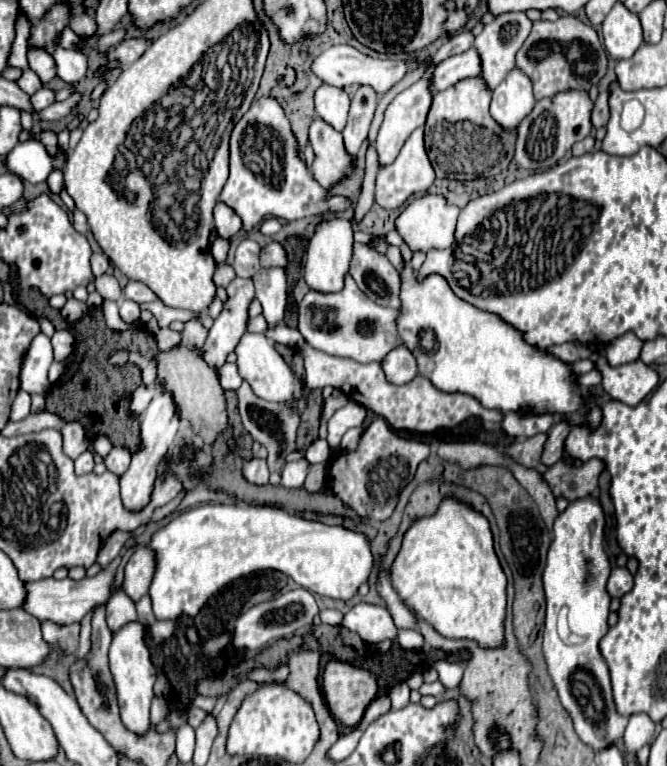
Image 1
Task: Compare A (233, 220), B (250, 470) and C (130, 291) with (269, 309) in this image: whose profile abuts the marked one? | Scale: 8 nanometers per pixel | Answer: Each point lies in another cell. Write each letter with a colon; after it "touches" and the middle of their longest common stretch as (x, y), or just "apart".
A: apart
B: apart
C: apart

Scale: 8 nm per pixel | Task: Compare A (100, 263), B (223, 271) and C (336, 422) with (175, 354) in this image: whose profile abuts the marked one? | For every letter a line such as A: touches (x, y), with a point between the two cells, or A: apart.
A: apart
B: apart
C: apart

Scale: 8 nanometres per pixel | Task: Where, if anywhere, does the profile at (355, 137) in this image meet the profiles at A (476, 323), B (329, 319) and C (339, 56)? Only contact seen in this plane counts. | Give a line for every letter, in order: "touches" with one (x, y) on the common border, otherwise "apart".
A: apart
B: apart
C: touches (372, 88)

